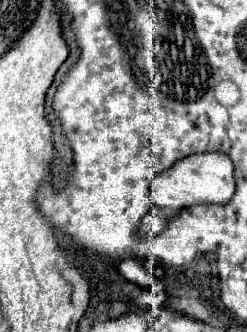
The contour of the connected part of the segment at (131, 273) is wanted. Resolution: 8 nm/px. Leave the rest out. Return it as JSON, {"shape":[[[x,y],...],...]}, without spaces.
{"shape":[[[125,259],[119,263],[119,273],[131,281],[131,283],[137,283],[137,285],[145,285],[145,287],[151,287],[155,283],[155,279],[145,271],[145,267],[137,261],[137,259]]]}

